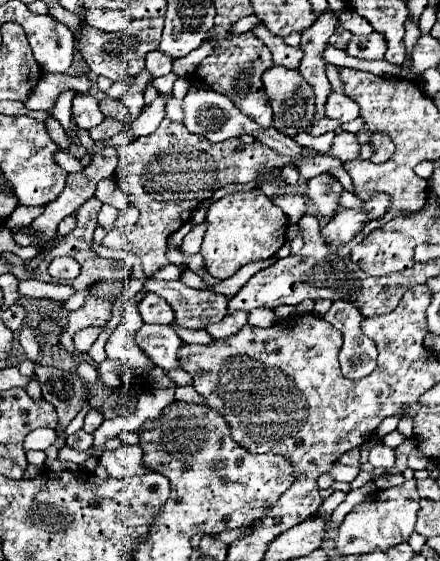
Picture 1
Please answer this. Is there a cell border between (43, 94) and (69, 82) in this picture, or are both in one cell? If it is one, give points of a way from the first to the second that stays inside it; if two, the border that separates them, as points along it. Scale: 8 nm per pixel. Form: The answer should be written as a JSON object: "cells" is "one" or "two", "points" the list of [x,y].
{"cells":"one","points":[[56,82]]}

